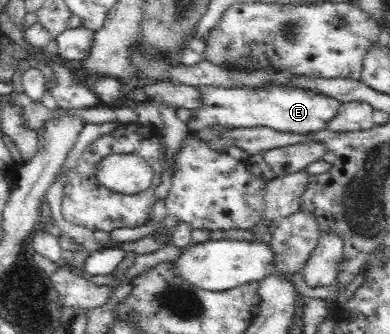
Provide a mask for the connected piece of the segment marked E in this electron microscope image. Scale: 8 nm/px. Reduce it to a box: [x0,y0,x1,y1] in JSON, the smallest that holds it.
[188,84,341,135]

